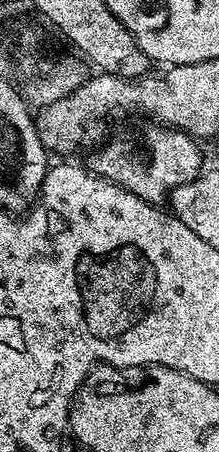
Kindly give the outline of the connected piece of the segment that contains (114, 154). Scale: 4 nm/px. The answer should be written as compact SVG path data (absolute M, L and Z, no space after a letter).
M142 122L146 123L134 123L110 140L107 138L97 149L91 150L88 166L100 177L128 189L128 193L136 193L136 197L145 203L158 205L169 200L180 185L202 174L202 151L198 148L201 147L199 140L193 135L186 135L175 127L167 127L165 123Z

